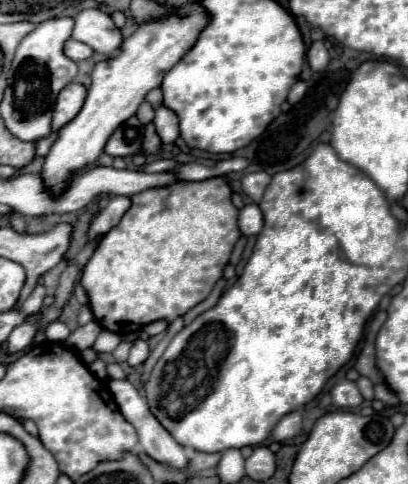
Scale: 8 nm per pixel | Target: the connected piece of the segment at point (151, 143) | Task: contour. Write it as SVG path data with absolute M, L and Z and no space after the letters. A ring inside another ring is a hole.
M152 122L146 126L146 132L144 132L144 152L146 154L158 154L158 152L162 152L162 140L156 134Z

